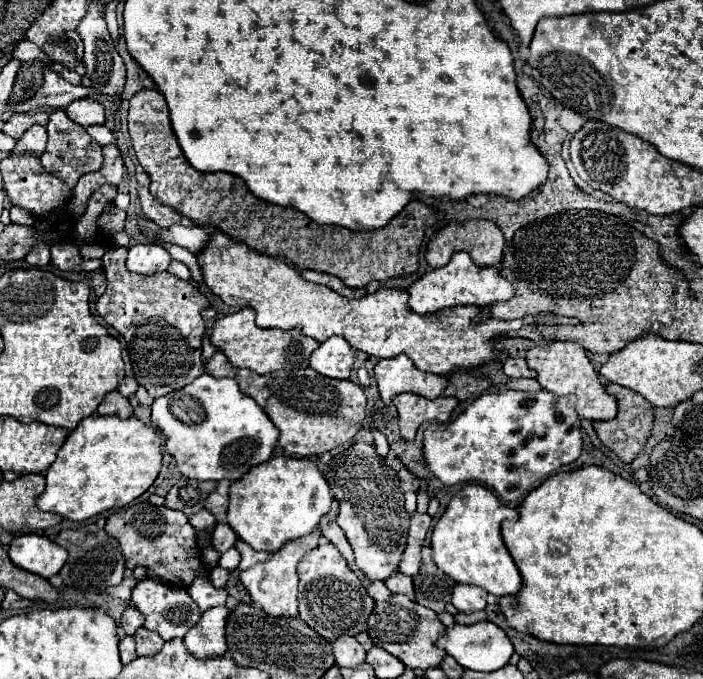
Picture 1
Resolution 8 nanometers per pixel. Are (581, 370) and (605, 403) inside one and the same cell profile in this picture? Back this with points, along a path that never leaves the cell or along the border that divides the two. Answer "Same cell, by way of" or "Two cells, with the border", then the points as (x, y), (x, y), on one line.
Same cell, by way of (592, 376)

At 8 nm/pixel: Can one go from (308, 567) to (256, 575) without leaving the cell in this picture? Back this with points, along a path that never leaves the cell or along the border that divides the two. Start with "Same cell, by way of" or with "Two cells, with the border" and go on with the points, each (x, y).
Two cells, with the border (298, 617), (297, 596), (299, 577), (297, 574), (297, 568), (299, 562), (311, 550), (317, 548), (319, 544)

